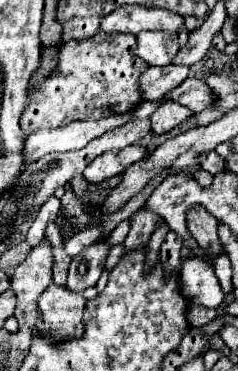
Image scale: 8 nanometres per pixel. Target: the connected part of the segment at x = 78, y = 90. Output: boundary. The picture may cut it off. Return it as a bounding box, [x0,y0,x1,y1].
[20,31,148,135]

